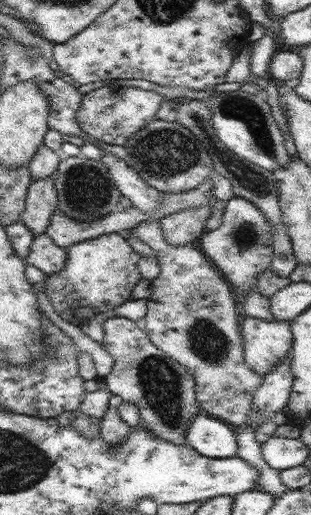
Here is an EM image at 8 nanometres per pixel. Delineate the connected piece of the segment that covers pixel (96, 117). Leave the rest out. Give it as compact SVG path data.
M95 85L83 91L81 109L77 111L79 126L92 138L109 145L124 145L141 128L155 119L165 97L141 88Z

